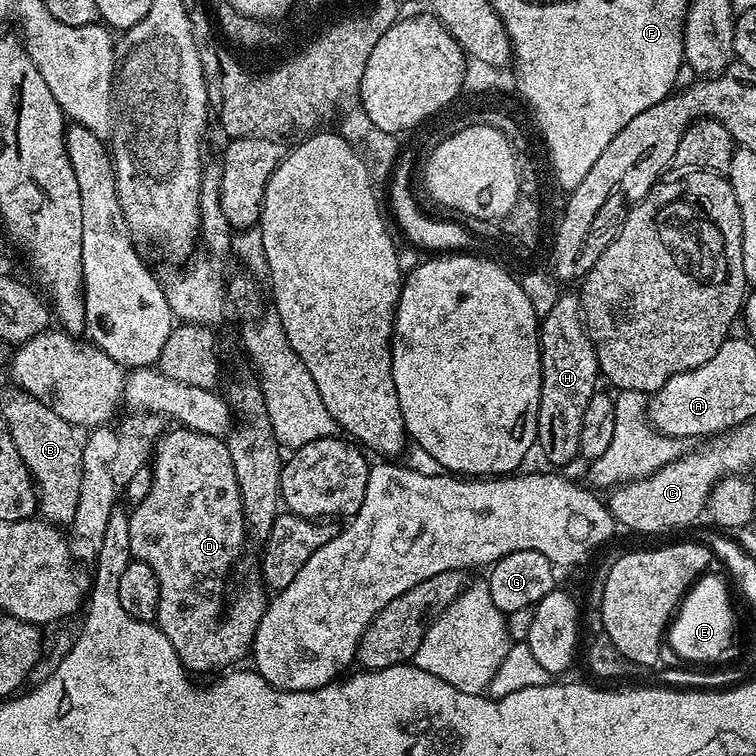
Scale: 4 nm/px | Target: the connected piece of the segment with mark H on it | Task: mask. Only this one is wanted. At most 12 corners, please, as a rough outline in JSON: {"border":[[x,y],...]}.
{"border":[[580,297],[540,320],[536,444],[552,464],[580,456],[600,367]]}

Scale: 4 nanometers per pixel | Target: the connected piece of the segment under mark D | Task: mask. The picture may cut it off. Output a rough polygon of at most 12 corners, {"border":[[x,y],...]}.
{"border":[[176,426],[131,509],[156,627],[189,673],[249,655],[270,600],[224,579],[246,545],[221,437]]}

